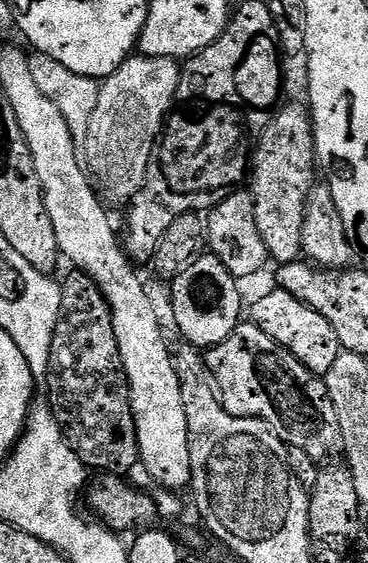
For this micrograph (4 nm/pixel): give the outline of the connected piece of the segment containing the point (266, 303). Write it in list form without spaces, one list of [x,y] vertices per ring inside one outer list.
[[[277,287],[274,290],[274,293],[263,294],[254,303],[252,324],[258,325],[268,337],[275,339],[275,343],[291,351],[291,355],[295,355],[295,359],[299,359],[299,363],[303,363],[313,373],[329,373],[331,367],[335,367],[335,359],[339,359],[343,351],[339,335],[335,335],[335,327],[331,327],[331,323],[323,319],[319,311],[307,307],[286,289]]]

